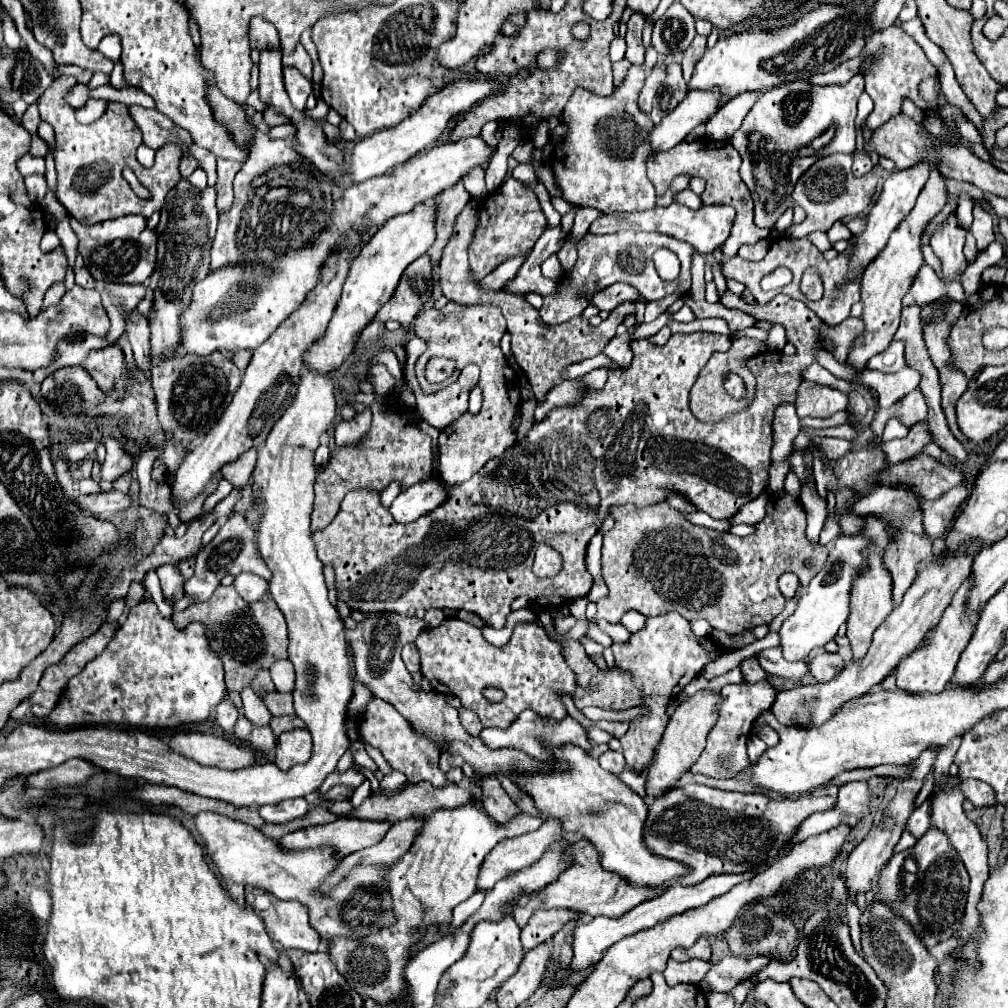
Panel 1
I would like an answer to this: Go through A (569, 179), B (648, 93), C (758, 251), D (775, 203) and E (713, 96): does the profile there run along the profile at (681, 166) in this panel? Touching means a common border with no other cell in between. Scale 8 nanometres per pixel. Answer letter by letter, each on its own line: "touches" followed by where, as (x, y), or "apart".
A: touches (647, 175)
B: apart
C: touches (745, 243)
D: touches (739, 170)
E: touches (669, 149)

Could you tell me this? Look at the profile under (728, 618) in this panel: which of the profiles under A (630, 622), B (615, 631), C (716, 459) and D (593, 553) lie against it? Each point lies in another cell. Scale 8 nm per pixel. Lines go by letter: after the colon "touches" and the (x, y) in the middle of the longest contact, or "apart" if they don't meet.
A: touches (632, 609)
B: touches (606, 621)
C: touches (634, 504)
D: touches (601, 558)

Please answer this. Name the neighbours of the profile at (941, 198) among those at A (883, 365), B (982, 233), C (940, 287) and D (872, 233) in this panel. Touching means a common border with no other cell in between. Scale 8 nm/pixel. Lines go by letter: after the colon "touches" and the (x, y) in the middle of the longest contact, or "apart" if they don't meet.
A: touches (877, 353)
B: apart
C: touches (911, 284)
D: touches (902, 219)

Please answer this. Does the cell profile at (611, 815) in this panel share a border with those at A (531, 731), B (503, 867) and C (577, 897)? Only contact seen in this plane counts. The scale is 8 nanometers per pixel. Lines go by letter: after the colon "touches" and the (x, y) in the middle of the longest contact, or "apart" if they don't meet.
A: touches (563, 746)
B: touches (562, 824)
C: touches (612, 871)

